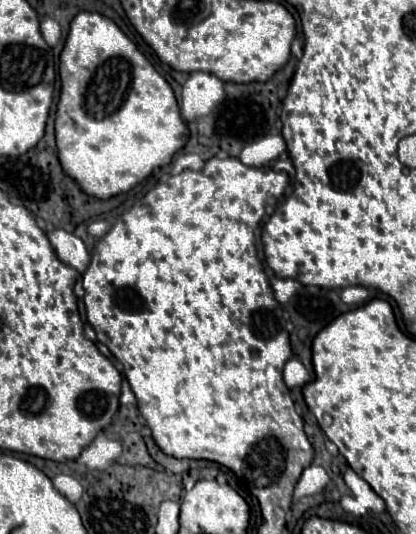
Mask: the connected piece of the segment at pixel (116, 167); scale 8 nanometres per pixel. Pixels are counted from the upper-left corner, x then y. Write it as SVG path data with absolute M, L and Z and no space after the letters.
M91 11L75 15L61 53L59 75L61 97L55 119L59 161L65 173L73 177L87 195L109 199L125 193L149 177L155 167L169 165L173 155L185 147L189 129L181 117L171 85L155 71L135 43L105 15Z

